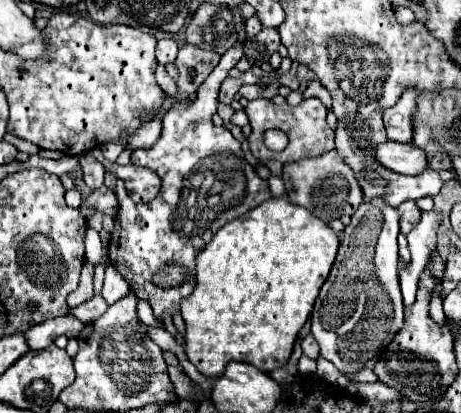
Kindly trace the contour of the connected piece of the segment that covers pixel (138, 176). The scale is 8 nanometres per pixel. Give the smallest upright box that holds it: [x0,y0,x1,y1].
[94,148,162,202]

